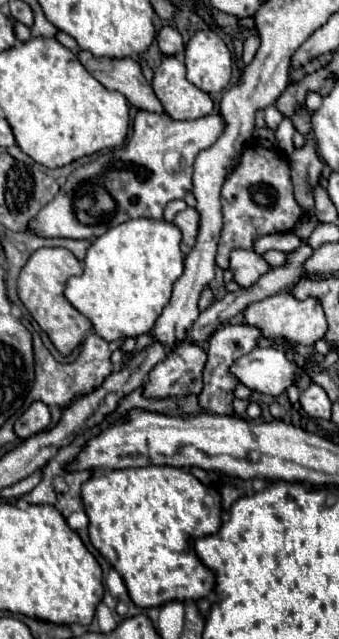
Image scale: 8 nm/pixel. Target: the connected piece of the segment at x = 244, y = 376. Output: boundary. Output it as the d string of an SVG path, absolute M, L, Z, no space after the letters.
M255 349L247 355L243 355L231 371L237 375L237 379L247 385L253 391L267 393L267 395L281 395L287 391L287 387L297 383L297 373L301 367L287 359L281 349Z

